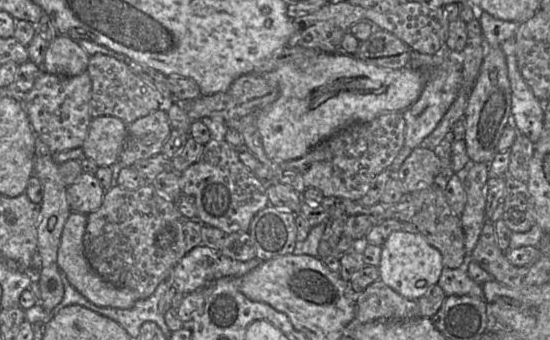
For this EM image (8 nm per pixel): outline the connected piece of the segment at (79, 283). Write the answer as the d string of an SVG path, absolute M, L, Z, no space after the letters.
M72 212L62 231L57 255L58 267L64 271L70 284L91 303L107 308L129 309L139 300L136 294L129 288L116 287L100 277L91 267L85 253L83 237L87 226L87 215Z

